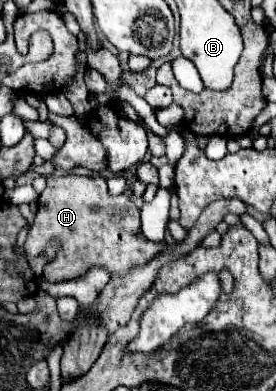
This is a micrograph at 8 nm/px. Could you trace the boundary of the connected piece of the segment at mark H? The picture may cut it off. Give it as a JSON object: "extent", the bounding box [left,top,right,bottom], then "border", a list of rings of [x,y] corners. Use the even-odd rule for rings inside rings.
{"extent":[24,176,166,282],"border":[[[48,176],[48,184],[38,200],[42,210],[36,212],[34,224],[28,230],[24,252],[26,256],[38,256],[48,240],[62,240],[56,260],[44,266],[48,282],[82,278],[94,266],[110,272],[110,278],[120,274],[124,276],[132,268],[150,262],[166,246],[164,242],[150,242],[142,234],[140,212],[134,202],[124,194],[108,194],[108,186],[102,176]]]}

